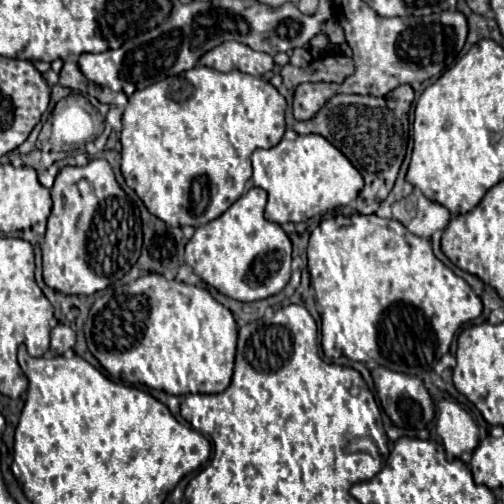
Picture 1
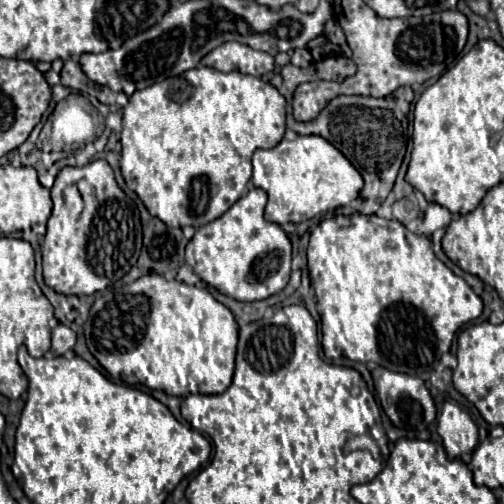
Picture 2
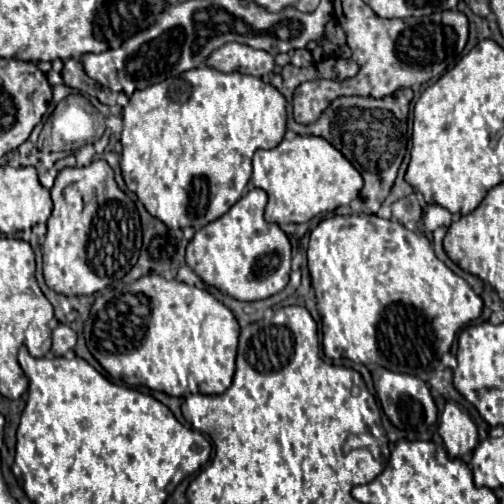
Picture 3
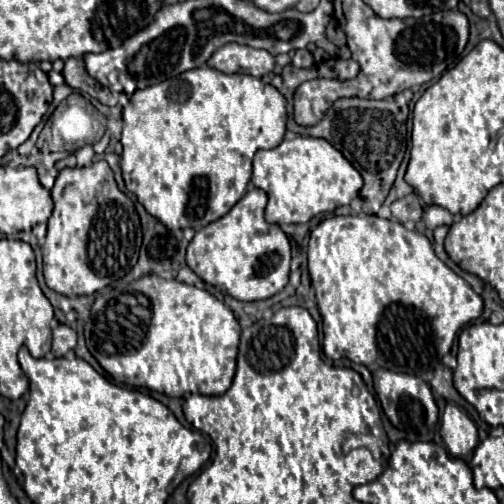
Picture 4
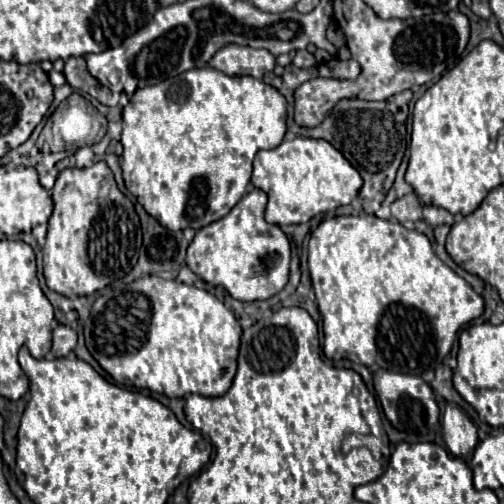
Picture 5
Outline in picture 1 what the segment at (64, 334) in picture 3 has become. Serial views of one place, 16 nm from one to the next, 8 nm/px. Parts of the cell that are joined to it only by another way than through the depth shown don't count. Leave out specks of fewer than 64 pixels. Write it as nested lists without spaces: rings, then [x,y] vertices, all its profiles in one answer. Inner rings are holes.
[[[56,324],[50,332],[50,352],[52,354],[64,354],[66,350],[70,350],[76,342],[76,334],[72,332],[70,326],[64,324]]]

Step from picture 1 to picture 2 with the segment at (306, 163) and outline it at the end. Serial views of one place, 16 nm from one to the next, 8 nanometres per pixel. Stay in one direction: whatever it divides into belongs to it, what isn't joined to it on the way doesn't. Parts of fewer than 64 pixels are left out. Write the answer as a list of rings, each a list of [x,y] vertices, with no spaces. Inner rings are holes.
[[[296,136],[294,140],[282,140],[270,150],[256,150],[252,154],[252,182],[268,194],[266,214],[268,222],[306,222],[316,214],[350,204],[364,186],[360,172],[348,162],[348,158],[336,150],[322,136]]]

